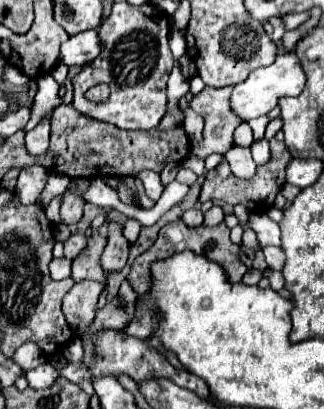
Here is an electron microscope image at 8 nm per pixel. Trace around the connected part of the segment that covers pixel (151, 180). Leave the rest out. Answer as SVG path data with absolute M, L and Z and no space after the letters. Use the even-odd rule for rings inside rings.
M140 171L138 177L142 179L144 183L144 189L146 189L146 195L152 199L152 201L158 201L164 187L162 187L162 181L160 181L160 175L156 171Z

